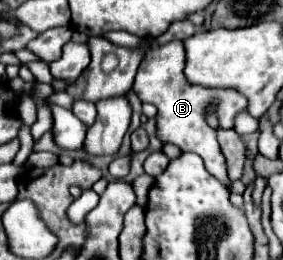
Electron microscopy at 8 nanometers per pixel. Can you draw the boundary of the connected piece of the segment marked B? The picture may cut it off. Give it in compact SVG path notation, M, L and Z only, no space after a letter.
M170 41L166 45L154 47L144 57L142 65L138 67L136 81L132 85L132 91L140 97L142 103L154 103L158 109L156 113L156 137L162 141L162 145L172 143L180 151L194 151L202 157L208 173L222 181L222 185L232 185L228 179L228 167L224 153L216 139L216 129L212 129L206 119L204 111L212 101L218 101L218 121L222 129L234 127L234 117L242 111L246 111L246 97L238 93L236 89L208 89L202 85L192 85L184 77L184 63L186 63L186 51L182 41Z

